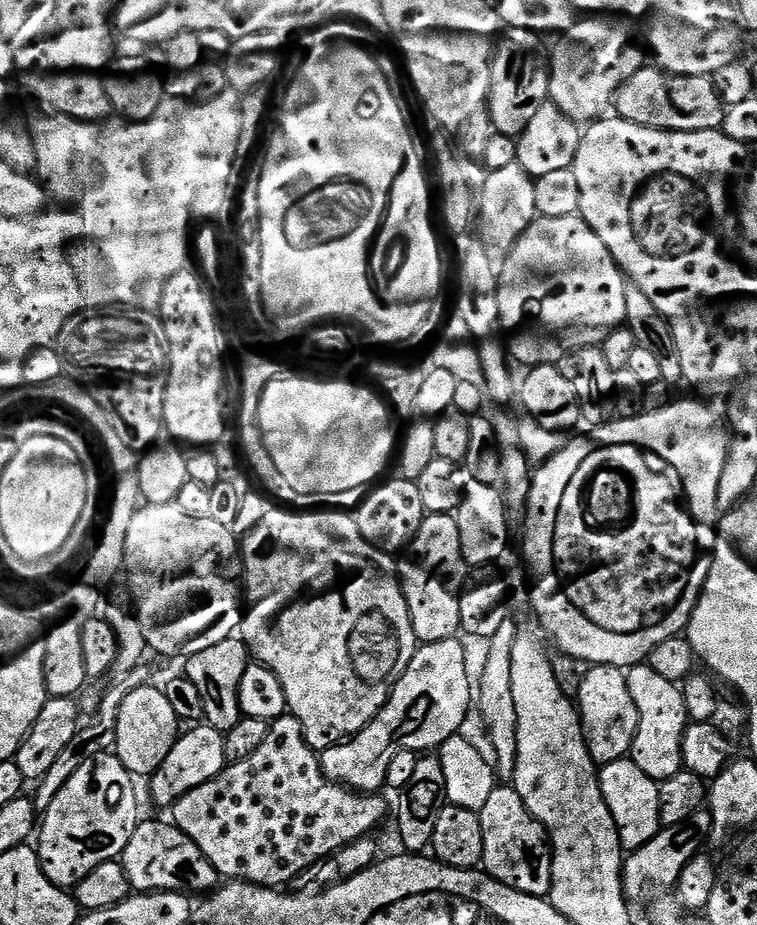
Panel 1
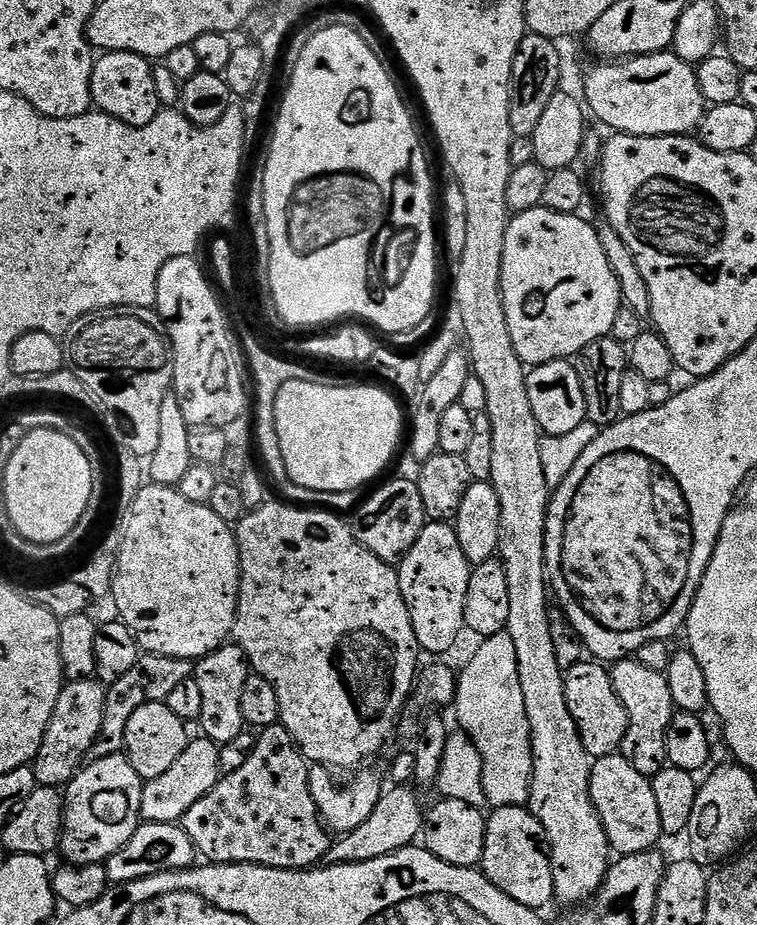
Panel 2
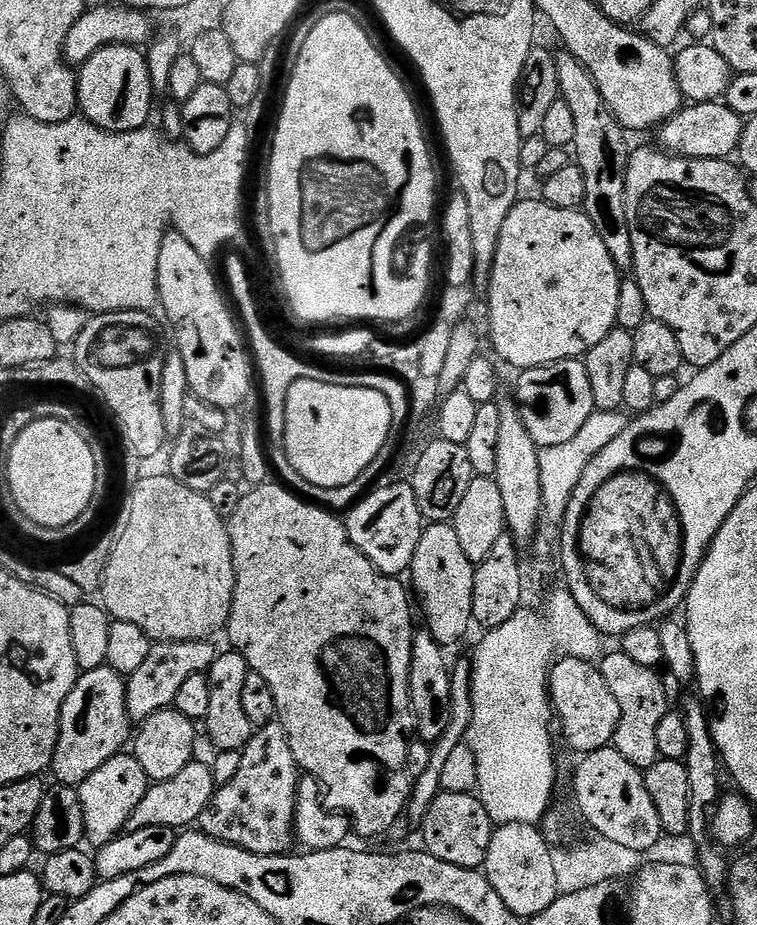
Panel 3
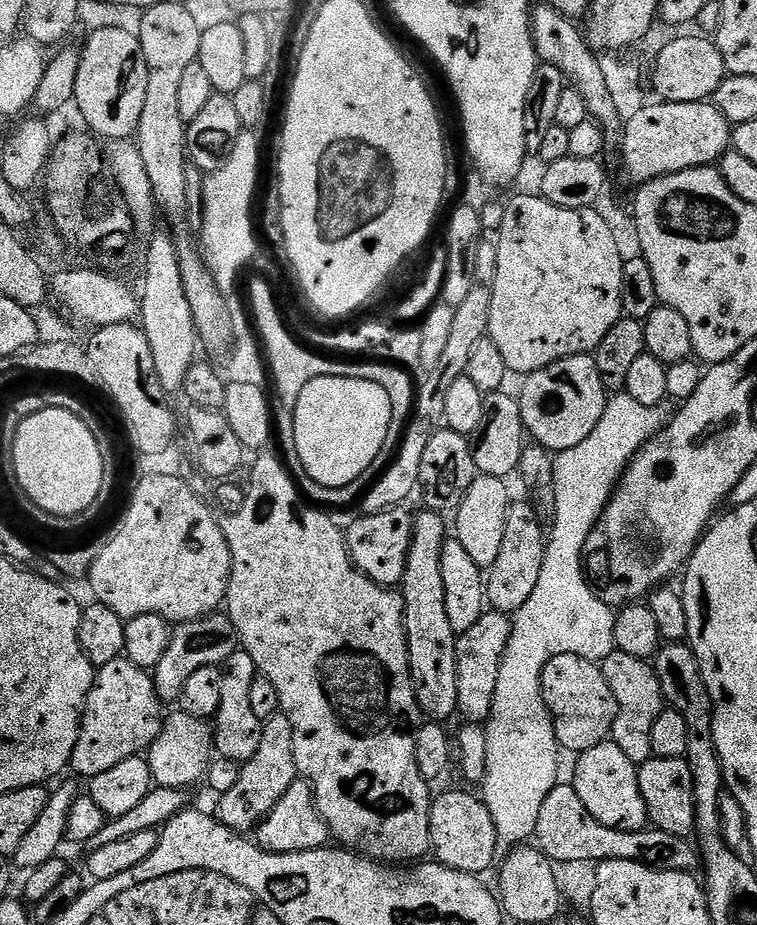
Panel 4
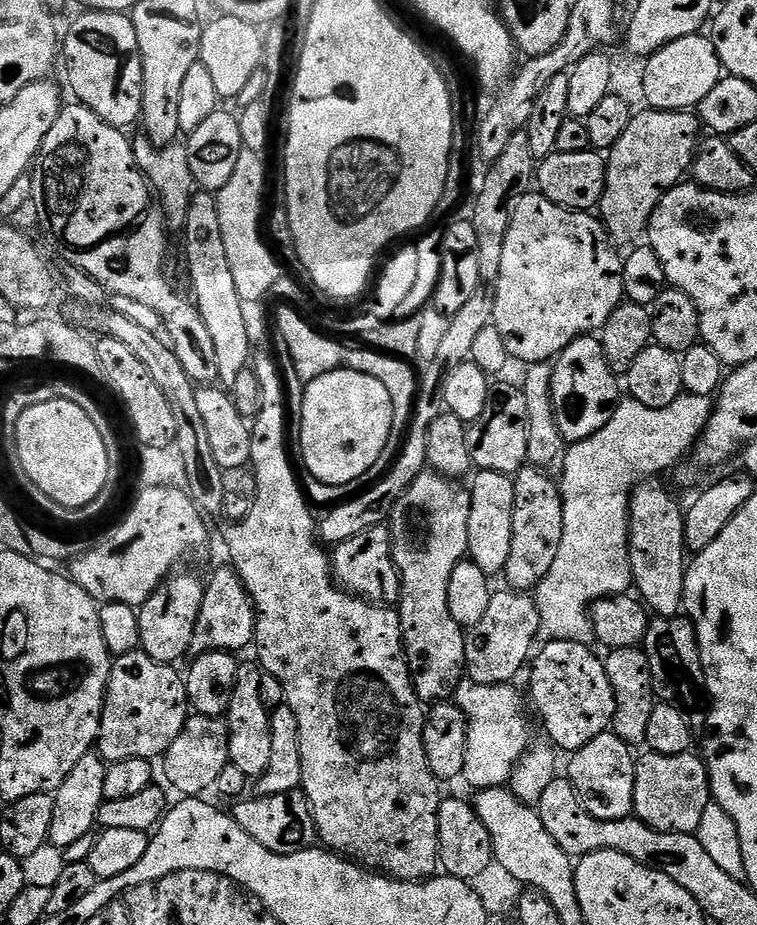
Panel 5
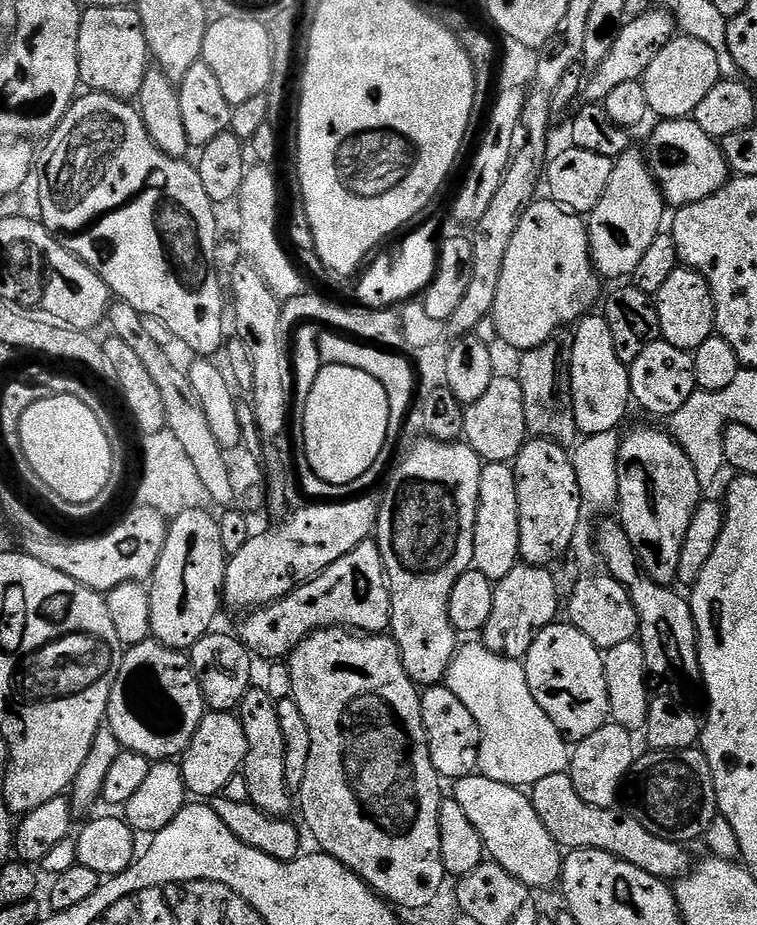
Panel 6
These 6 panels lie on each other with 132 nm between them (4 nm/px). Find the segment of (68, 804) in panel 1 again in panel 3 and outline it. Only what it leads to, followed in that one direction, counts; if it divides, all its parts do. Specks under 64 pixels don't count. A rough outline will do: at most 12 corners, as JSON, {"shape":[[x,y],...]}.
{"shape":[[135,755],[78,785],[87,843],[127,829],[149,778]]}

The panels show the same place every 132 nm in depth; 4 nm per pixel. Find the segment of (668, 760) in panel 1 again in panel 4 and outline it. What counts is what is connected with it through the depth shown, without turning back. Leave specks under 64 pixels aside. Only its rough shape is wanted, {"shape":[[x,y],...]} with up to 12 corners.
{"shape":[[631,654],[602,661],[616,717],[611,741],[637,766],[653,757],[666,707],[656,669]]}

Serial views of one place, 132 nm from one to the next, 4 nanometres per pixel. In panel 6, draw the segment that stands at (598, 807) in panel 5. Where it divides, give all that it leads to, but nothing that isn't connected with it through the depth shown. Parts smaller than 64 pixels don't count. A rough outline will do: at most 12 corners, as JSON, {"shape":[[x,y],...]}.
{"shape":[[606,723],[571,749],[574,790],[613,807],[638,752]]}

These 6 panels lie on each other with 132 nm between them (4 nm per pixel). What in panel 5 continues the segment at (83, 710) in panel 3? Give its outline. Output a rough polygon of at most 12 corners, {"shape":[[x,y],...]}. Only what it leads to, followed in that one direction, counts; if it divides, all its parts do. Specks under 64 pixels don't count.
{"shape":[[113,659],[98,751],[163,757],[190,715],[184,676]]}

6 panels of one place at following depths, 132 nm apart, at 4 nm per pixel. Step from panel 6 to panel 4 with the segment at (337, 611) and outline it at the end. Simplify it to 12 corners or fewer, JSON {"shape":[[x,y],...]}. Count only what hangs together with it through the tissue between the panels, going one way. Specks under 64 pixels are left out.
{"shape":[[407,507],[347,525],[352,563],[400,586],[412,545]]}

